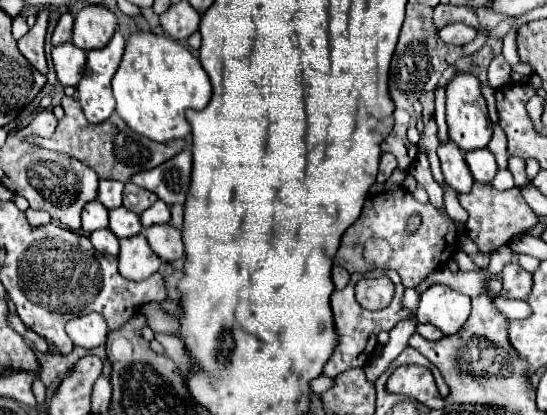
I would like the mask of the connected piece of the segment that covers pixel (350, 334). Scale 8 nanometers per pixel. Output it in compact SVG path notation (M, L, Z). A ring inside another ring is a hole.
M376 269L372 273L366 273L366 275L352 275L350 277L350 283L348 287L344 287L342 291L334 291L332 293L332 311L334 311L334 321L336 321L336 327L338 327L338 333L340 333L340 345L336 347L330 363L326 365L326 371L324 375L326 377L336 377L348 369L354 369L354 367L364 367L372 355L374 355L374 349L378 345L378 333L380 331L390 331L398 321L406 319L410 315L408 309L402 309L400 307L400 301L402 301L402 293L404 293L404 287L402 287L402 281L398 277L398 273L394 269ZM362 277L390 277L394 279L394 285L396 285L396 291L394 291L394 299L390 301L388 307L384 309L378 309L378 311L368 311L368 309L362 309L354 297L354 287L356 283L362 279Z

